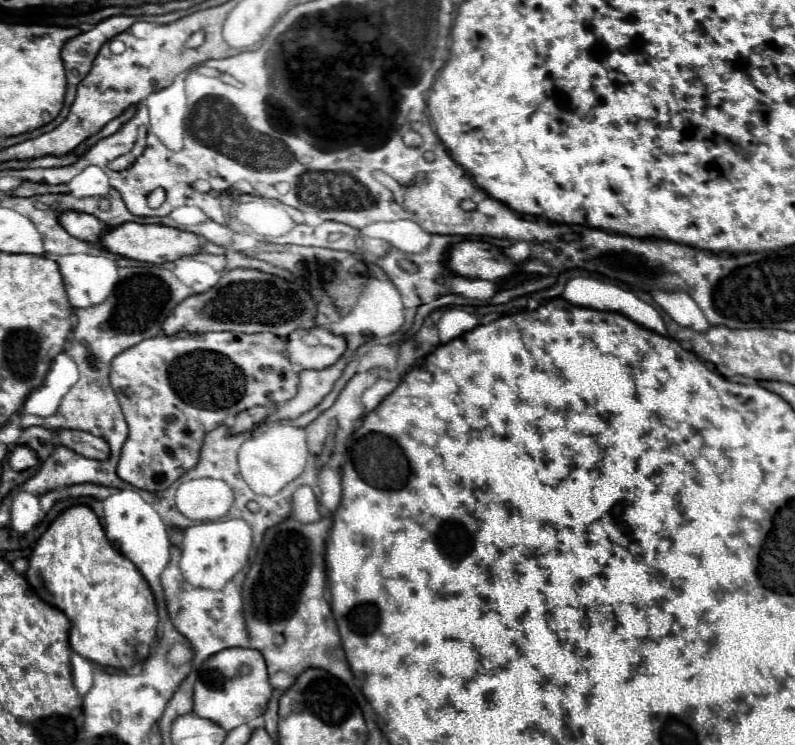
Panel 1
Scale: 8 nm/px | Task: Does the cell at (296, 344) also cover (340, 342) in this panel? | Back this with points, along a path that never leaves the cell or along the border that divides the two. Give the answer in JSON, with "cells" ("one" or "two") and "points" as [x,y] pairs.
{"cells":"one","points":[[298,346],[334,355]]}

